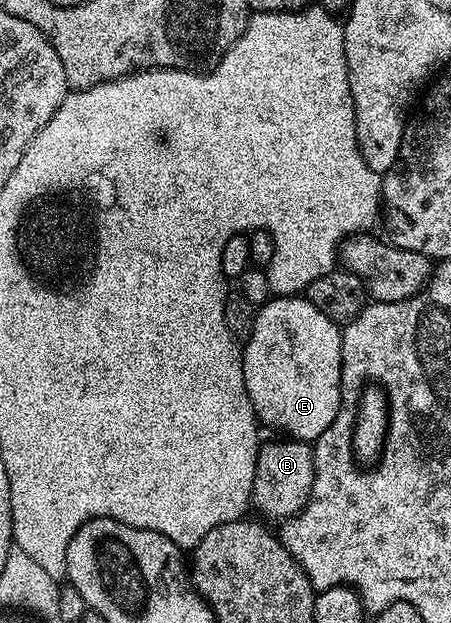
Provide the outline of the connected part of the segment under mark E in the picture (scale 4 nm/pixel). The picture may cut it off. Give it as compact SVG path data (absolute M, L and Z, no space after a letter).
M300 295L273 296L256 309L248 342L244 341L243 359L246 391L261 426L277 429L277 434L293 441L314 443L338 415L340 372L342 371L341 326L330 320L314 303Z

